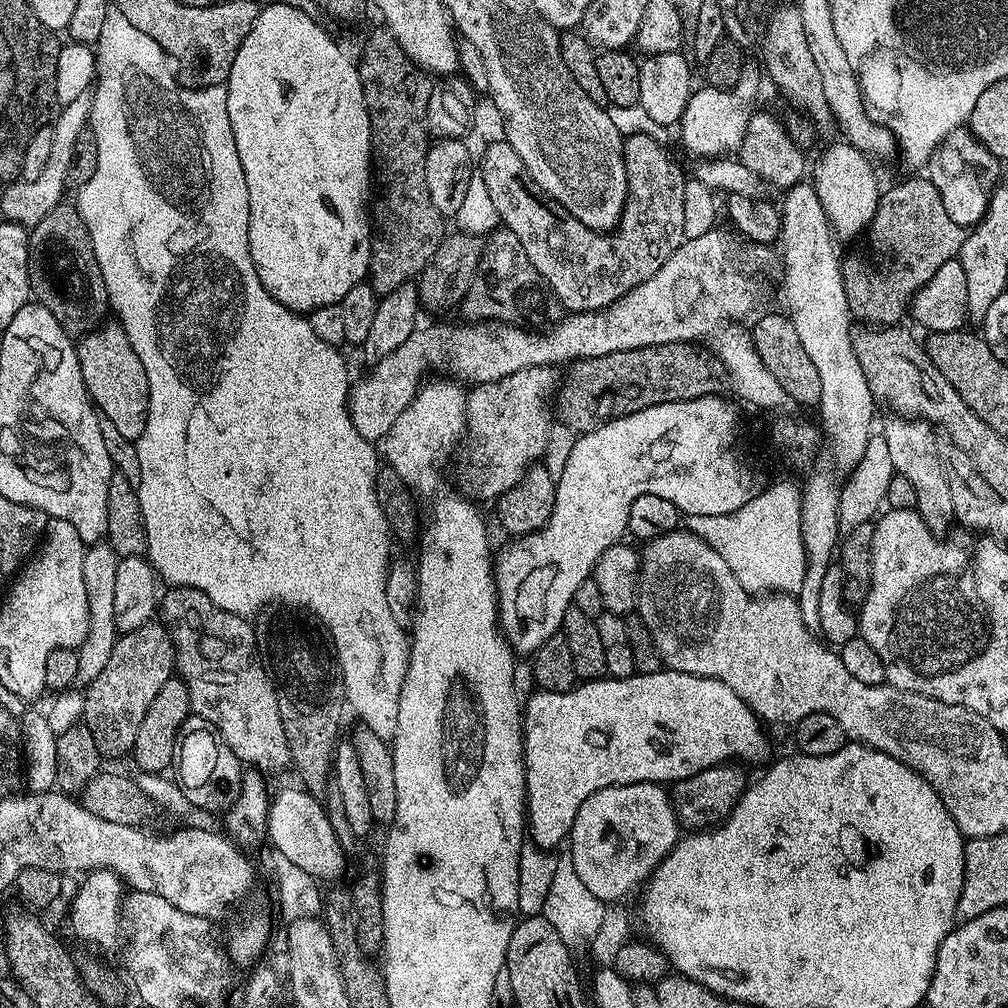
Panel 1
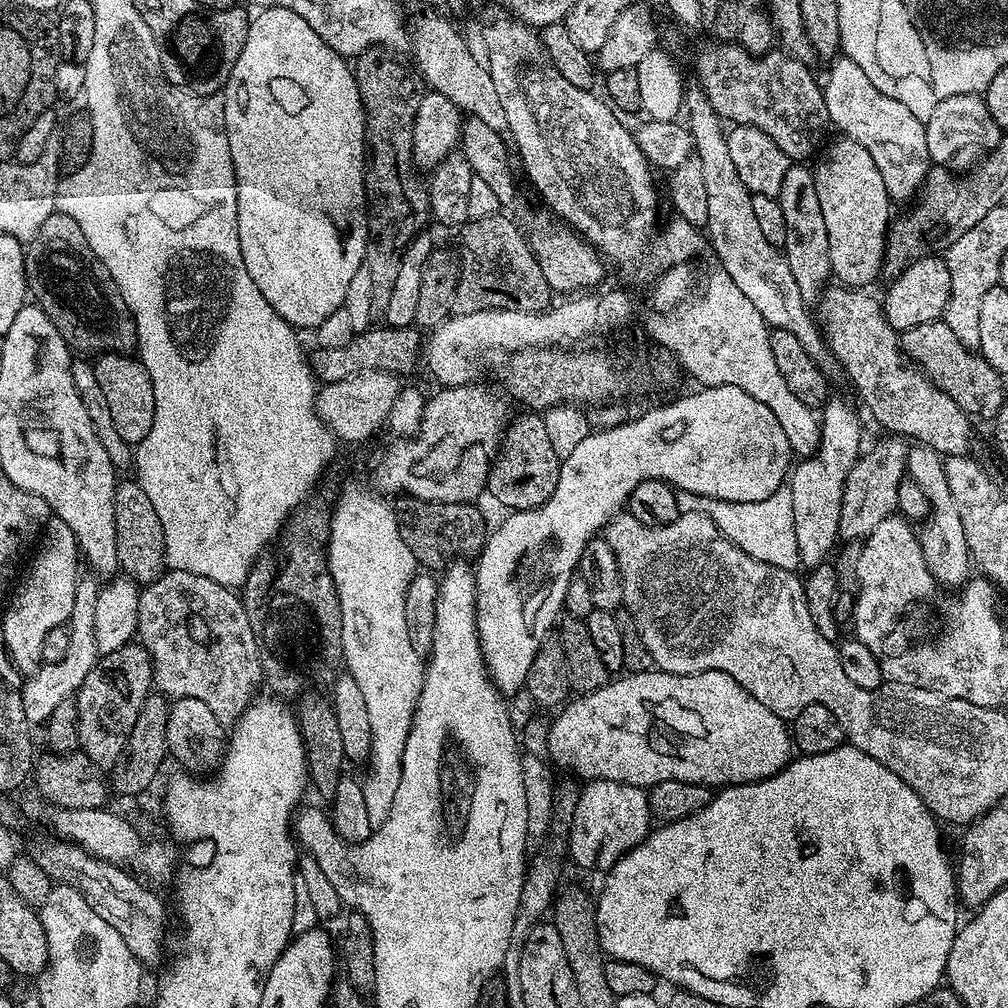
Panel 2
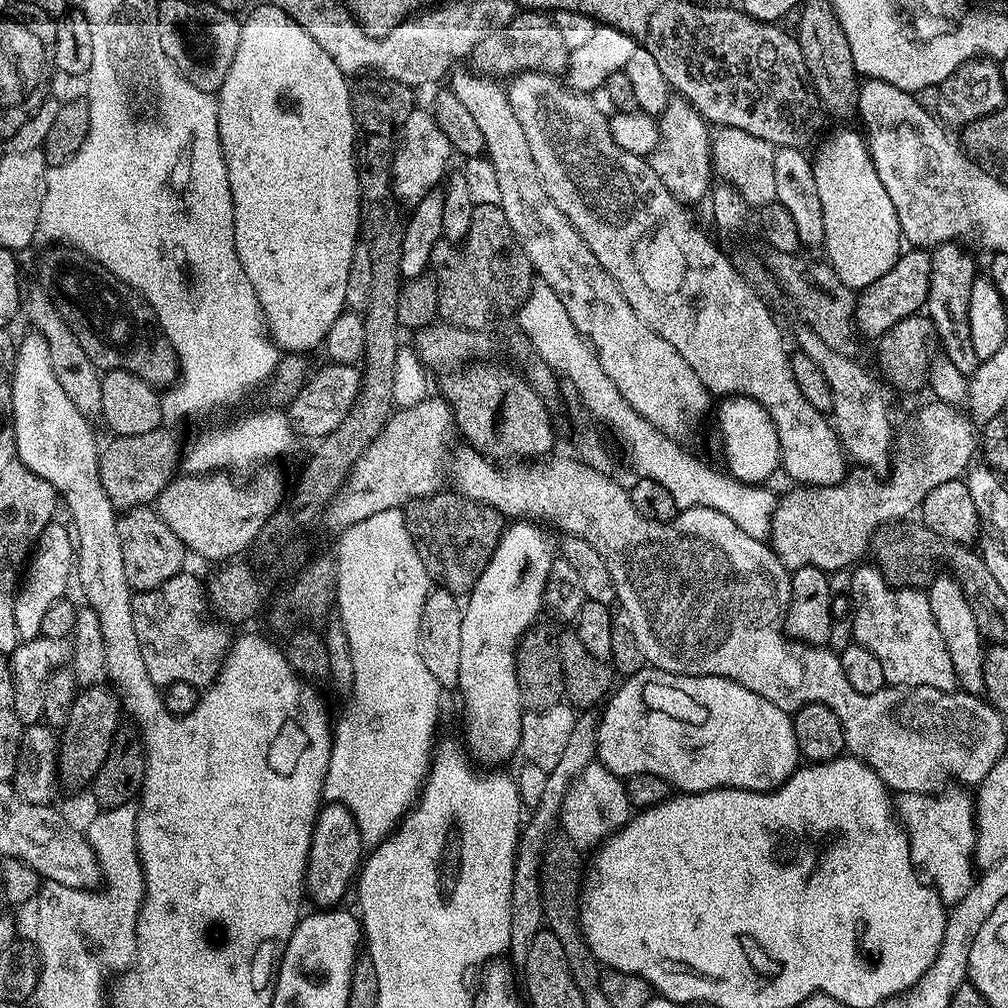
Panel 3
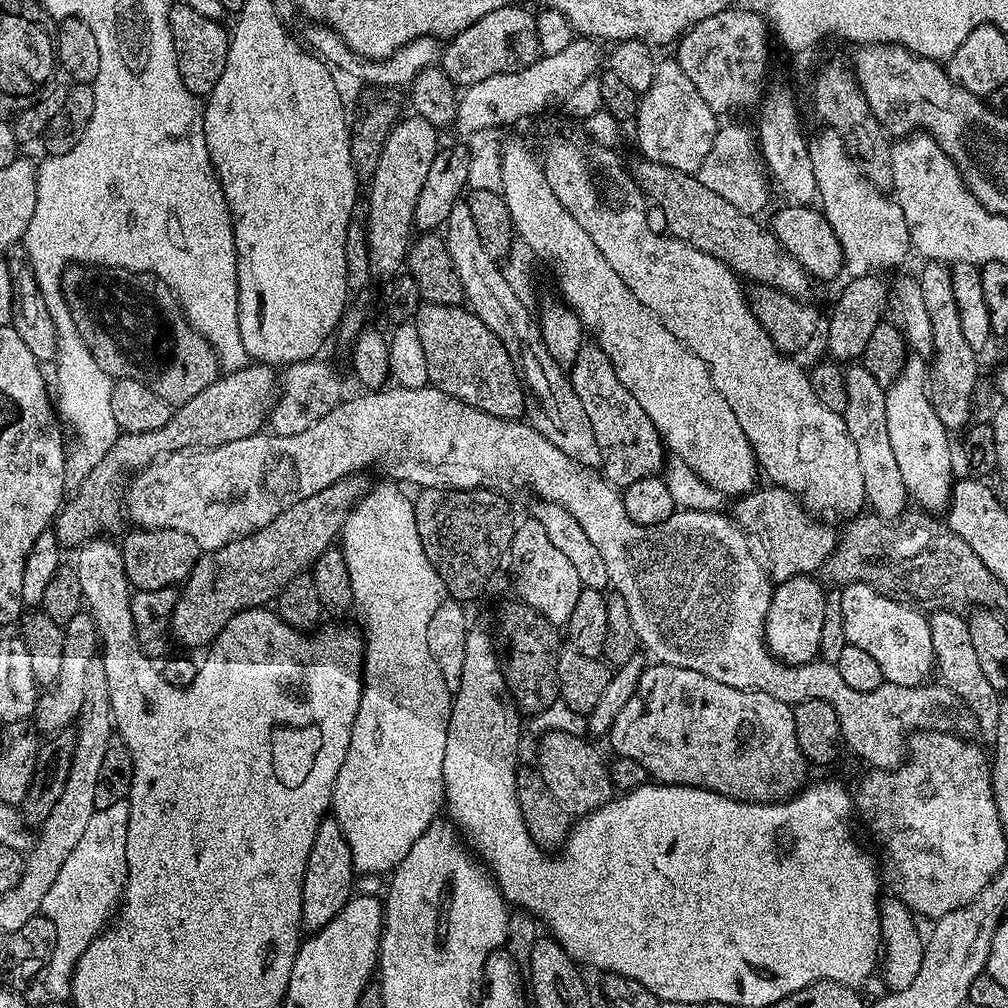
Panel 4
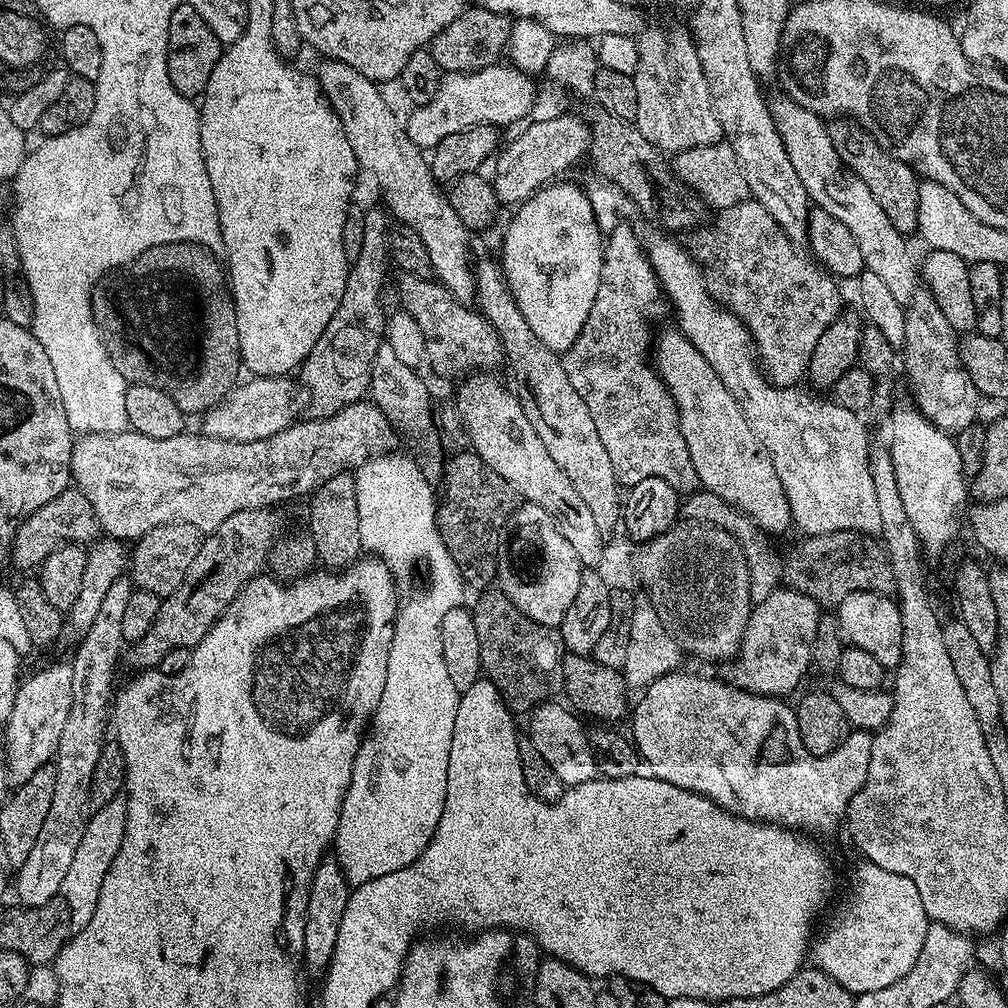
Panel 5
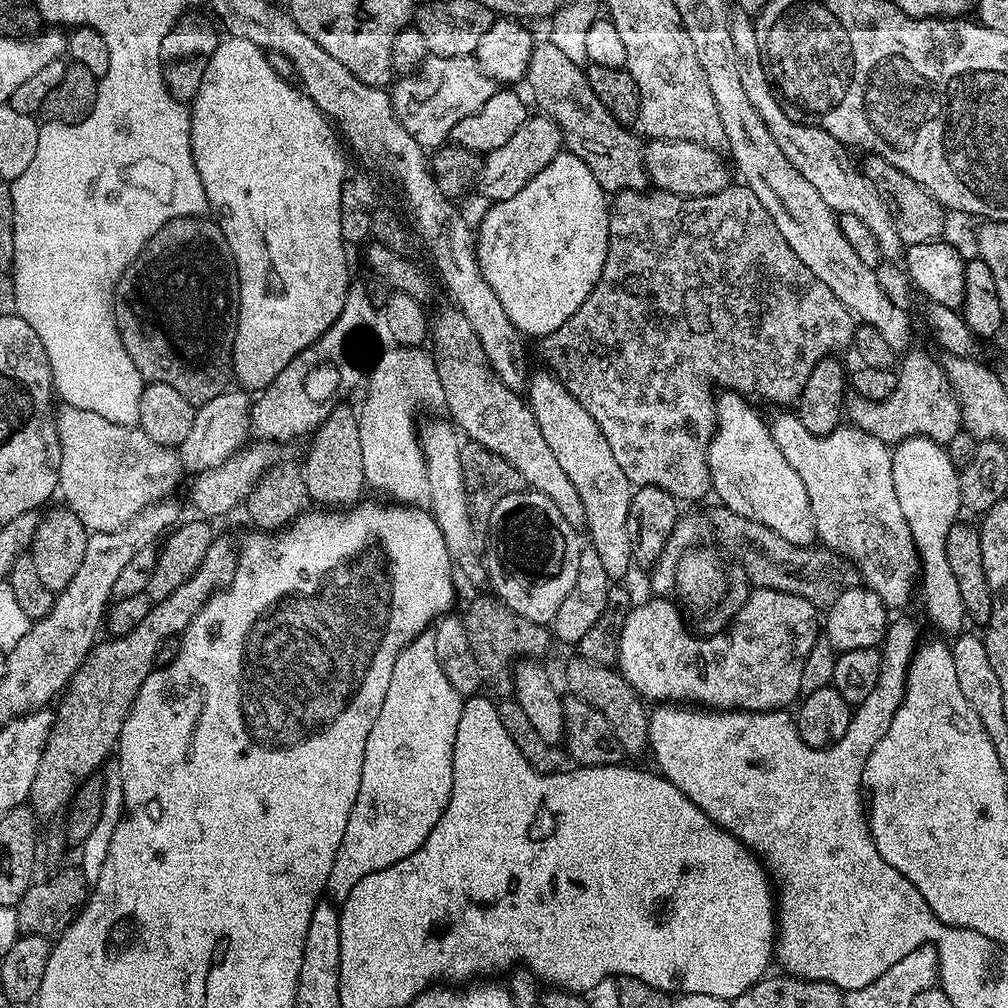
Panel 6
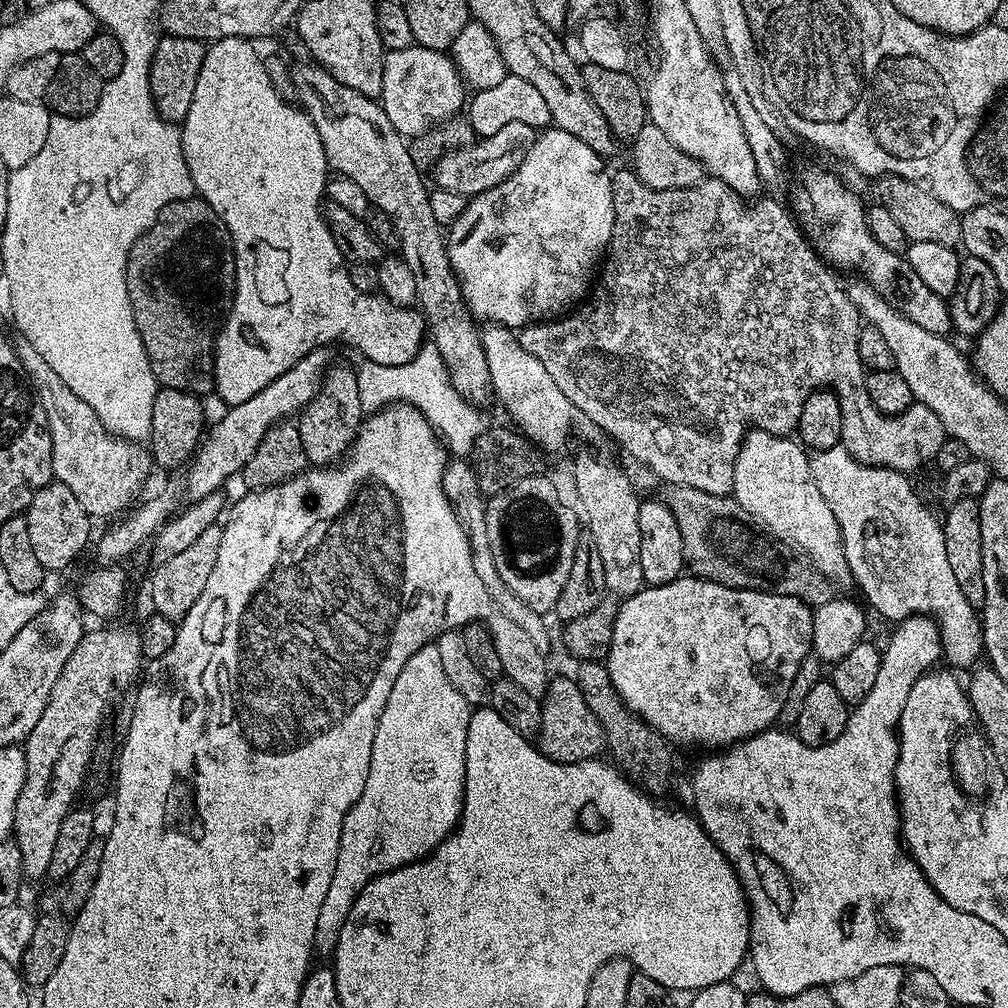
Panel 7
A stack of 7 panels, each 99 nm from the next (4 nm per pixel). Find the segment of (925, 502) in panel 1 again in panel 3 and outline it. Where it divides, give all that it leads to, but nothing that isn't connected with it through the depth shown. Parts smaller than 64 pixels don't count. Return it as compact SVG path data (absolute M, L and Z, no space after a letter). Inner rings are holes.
M951 574L933 575L927 585L930 611L934 613L934 622L938 622L938 631L946 642L946 650L950 654L950 662L954 662L956 683L965 692L980 694L984 692L984 653L985 641L978 630L978 622L974 622L974 610L970 610L970 602L966 602L964 587Z

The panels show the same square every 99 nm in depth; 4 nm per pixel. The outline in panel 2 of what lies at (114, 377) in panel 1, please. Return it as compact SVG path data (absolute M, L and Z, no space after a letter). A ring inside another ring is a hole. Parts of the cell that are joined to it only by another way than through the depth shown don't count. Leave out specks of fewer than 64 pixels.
M106 352L97 355L94 367L98 386L103 391L103 397L107 399L111 420L114 421L119 437L130 445L140 444L142 438L146 438L156 426L156 382L142 367L139 358L132 354Z

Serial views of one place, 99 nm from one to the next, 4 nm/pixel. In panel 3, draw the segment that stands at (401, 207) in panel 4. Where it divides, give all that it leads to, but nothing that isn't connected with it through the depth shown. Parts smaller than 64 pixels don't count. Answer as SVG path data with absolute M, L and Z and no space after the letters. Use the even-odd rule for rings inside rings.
M413 107L410 118L406 118L400 131L400 138L396 141L396 153L392 159L393 197L401 205L414 206L427 192L441 187L449 171L448 163L452 159L454 159L454 153L450 146L450 138L442 134L442 126L438 126L431 111L427 107Z

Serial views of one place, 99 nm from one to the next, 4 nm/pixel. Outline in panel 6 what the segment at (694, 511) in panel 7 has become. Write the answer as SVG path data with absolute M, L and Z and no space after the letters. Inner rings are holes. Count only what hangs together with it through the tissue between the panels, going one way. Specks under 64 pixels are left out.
M716 506L712 512L712 528L724 548L740 555L739 567L742 569L753 589L769 588L786 594L794 594L798 598L806 598L818 610L831 608L846 590L857 587L861 583L860 571L854 567L846 556L823 546L800 548L796 544L786 542L774 530L745 520L730 509Z

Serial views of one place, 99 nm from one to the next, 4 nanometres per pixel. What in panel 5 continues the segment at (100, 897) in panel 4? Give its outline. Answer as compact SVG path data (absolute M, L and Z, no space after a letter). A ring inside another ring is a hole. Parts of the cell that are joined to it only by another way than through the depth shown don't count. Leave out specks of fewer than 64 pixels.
M116 795L106 804L91 813L86 830L83 831L81 845L70 862L69 872L61 888L61 897L68 909L71 910L72 923L75 927L84 927L93 917L97 906L98 894L101 893L102 880L106 878L106 871L113 865L121 848L122 838L125 836L126 814L128 813L127 797Z

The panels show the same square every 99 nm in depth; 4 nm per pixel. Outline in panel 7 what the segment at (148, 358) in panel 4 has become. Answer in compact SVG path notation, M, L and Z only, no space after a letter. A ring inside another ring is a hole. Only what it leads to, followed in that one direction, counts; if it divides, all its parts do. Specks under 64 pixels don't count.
M175 200L136 239L128 255L126 290L157 385L204 398L216 387L216 334L236 295L236 245L206 201Z

